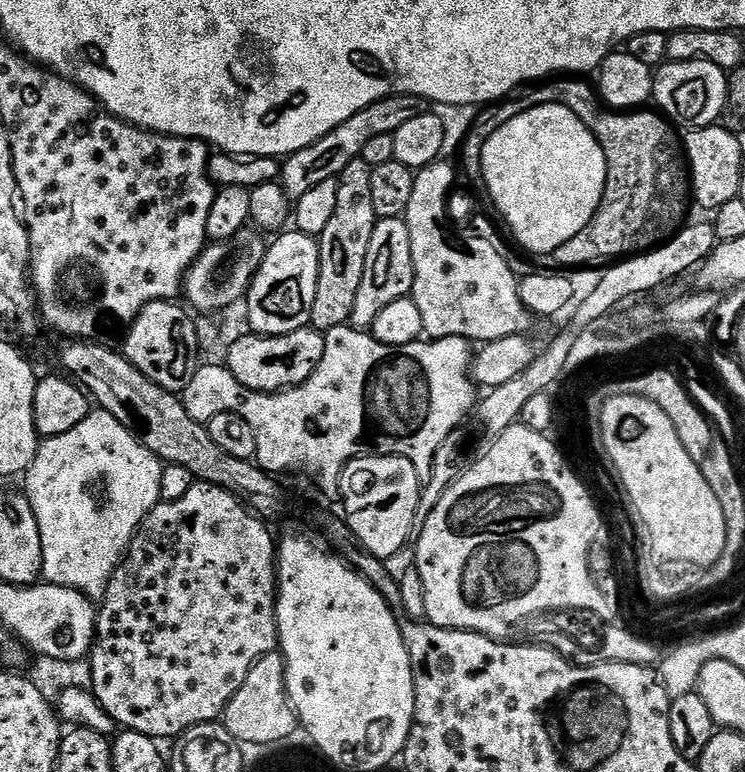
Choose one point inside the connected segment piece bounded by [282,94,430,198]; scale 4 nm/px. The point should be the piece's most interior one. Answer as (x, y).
(324, 160)

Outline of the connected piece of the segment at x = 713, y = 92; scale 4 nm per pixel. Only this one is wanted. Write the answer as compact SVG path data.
M665 62L655 69L652 100L673 125L685 124L688 130L710 128L723 117L728 101L728 77L725 69L714 66L714 62Z

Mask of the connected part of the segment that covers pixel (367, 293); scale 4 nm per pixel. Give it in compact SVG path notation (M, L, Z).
M377 219L374 238L370 238L370 250L366 254L366 270L362 274L362 286L358 286L358 298L354 298L351 323L357 329L371 329L374 318L390 306L390 302L405 299L411 293L414 282L414 258L410 254L410 230L403 219Z

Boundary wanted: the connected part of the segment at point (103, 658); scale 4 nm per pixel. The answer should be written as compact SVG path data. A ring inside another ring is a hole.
M193 482L190 490L186 490L183 498L178 502L161 502L152 509L149 516L145 516L140 527L137 528L132 543L128 546L116 573L110 578L108 589L103 600L99 601L96 613L96 643L90 653L90 663L93 670L92 695L96 697L102 710L119 725L121 729L136 731L155 738L157 741L171 741L181 736L199 724L210 724L223 717L226 706L242 682L246 682L246 674L266 654L277 651L278 626L276 625L276 553L277 541L272 540L268 533L269 525L261 517L251 511L244 501L225 488L213 484Z

